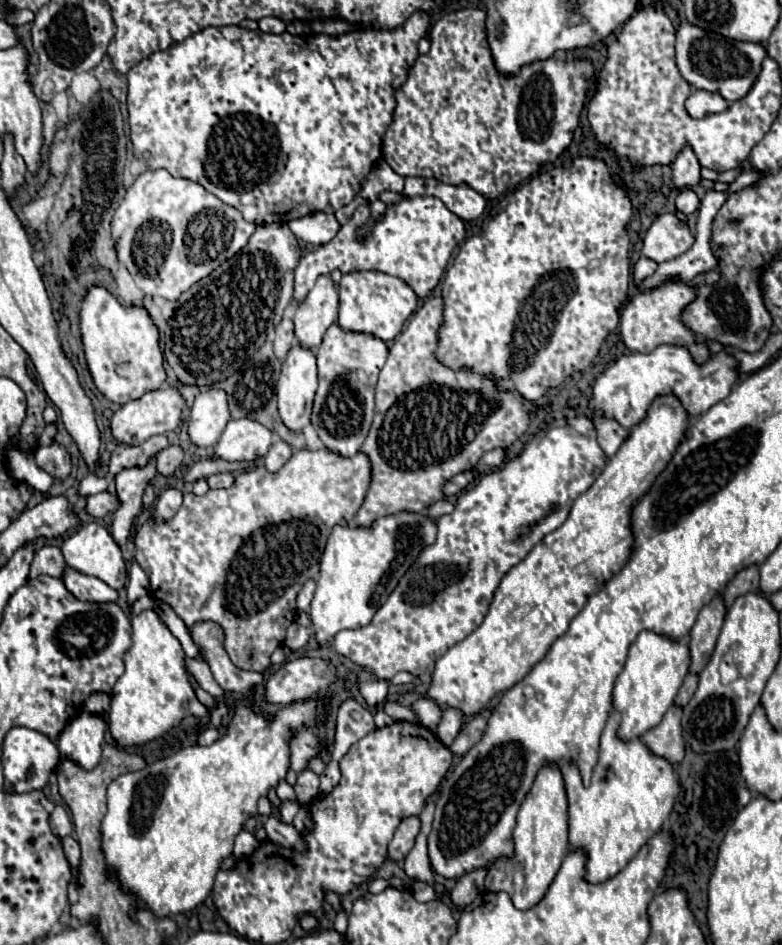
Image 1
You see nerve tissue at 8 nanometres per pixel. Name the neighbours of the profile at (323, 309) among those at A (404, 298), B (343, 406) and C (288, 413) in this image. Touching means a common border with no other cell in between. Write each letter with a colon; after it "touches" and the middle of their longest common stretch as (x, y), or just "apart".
A: touches (337, 303)
B: touches (324, 334)
C: touches (303, 345)

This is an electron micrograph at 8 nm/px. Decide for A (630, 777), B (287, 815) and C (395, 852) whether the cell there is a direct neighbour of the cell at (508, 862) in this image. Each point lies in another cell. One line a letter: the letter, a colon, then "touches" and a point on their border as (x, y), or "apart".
A: touches (567, 806)
B: apart
C: apart

